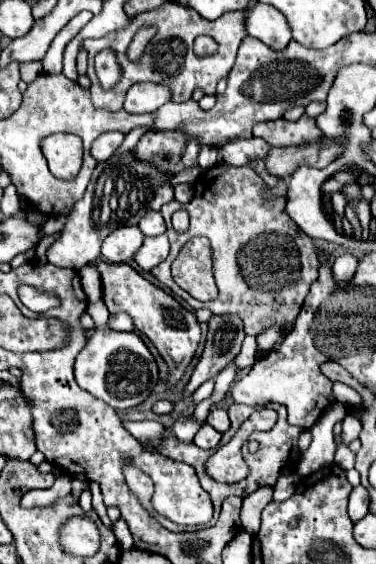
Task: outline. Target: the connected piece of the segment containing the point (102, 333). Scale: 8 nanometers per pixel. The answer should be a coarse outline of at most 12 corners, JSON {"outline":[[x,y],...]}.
{"outline":[[104,302],[78,354],[80,388],[114,410],[142,404],[158,380],[134,332],[108,328]]}

